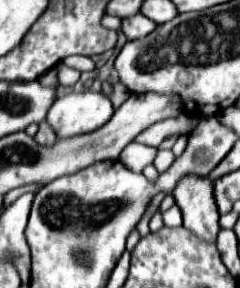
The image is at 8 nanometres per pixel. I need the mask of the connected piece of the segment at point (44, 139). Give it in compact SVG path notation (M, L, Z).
M42 121L42 123L40 123L40 129L38 129L38 133L36 133L36 137L34 137L34 139L36 139L40 145L48 145L48 147L50 147L50 145L54 145L54 143L56 143L56 139L58 139L58 137L54 135L54 131L52 131L52 129L48 129L48 123L46 123L46 121Z

